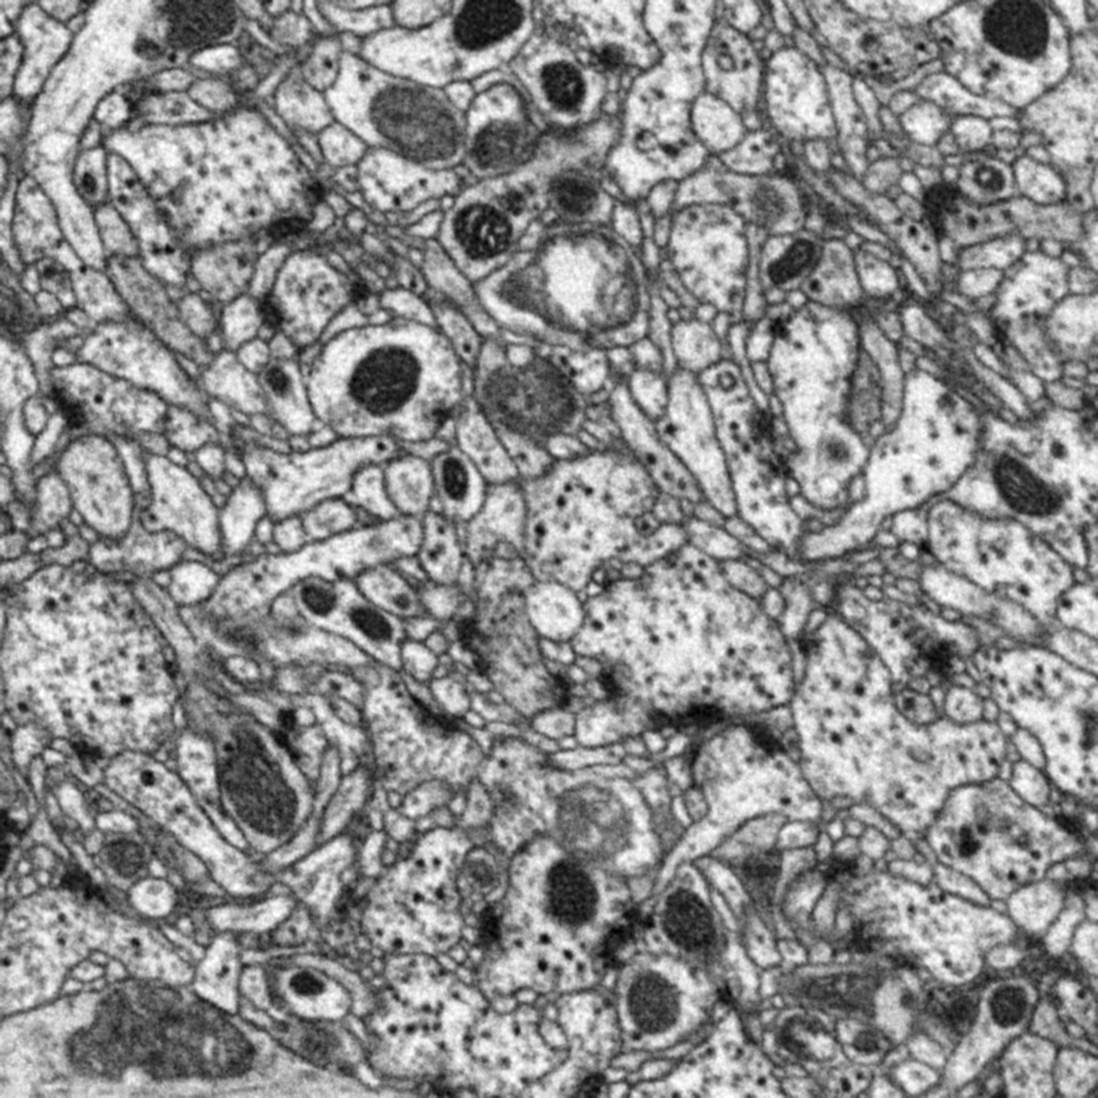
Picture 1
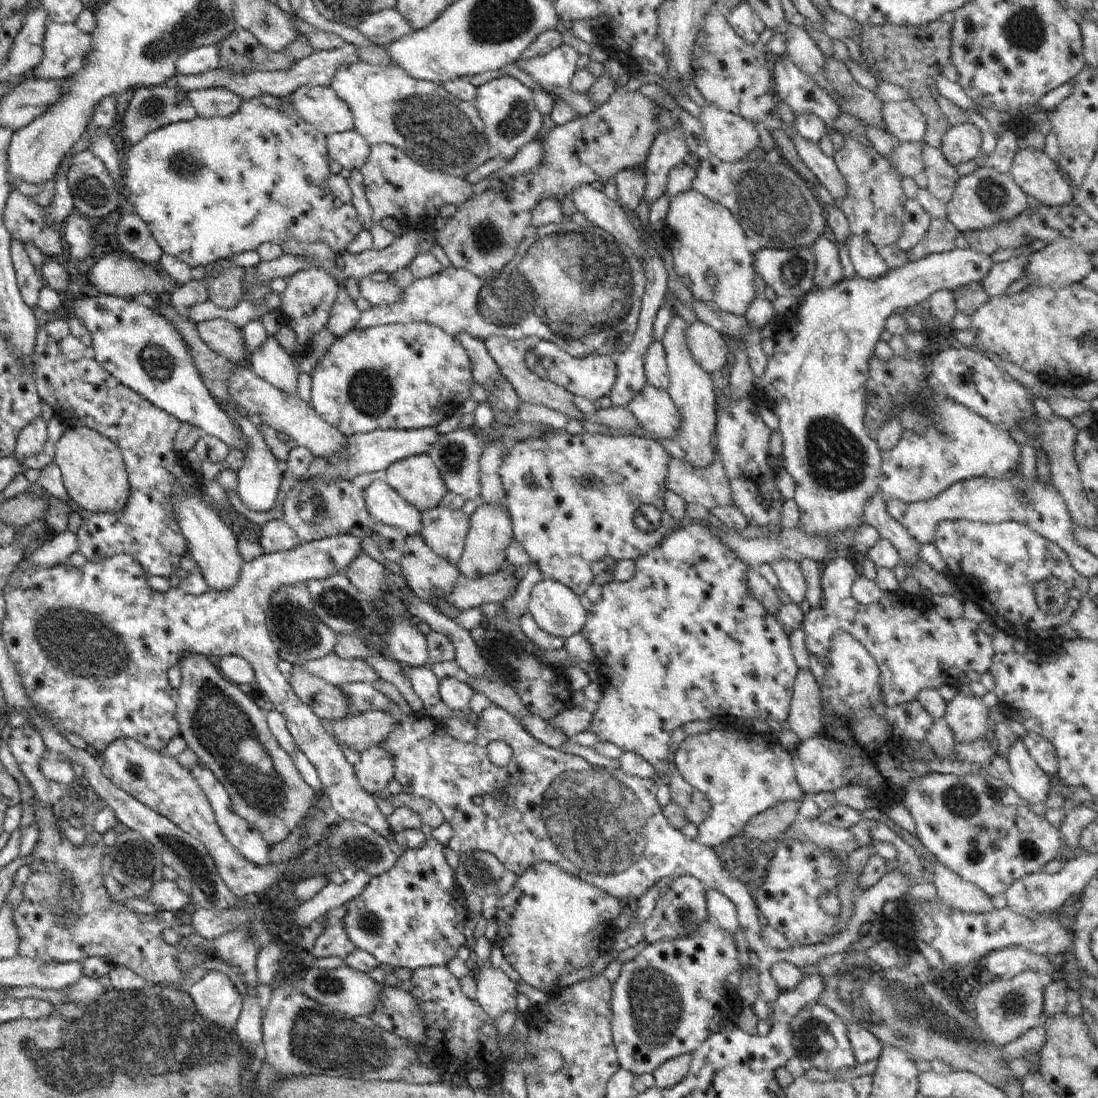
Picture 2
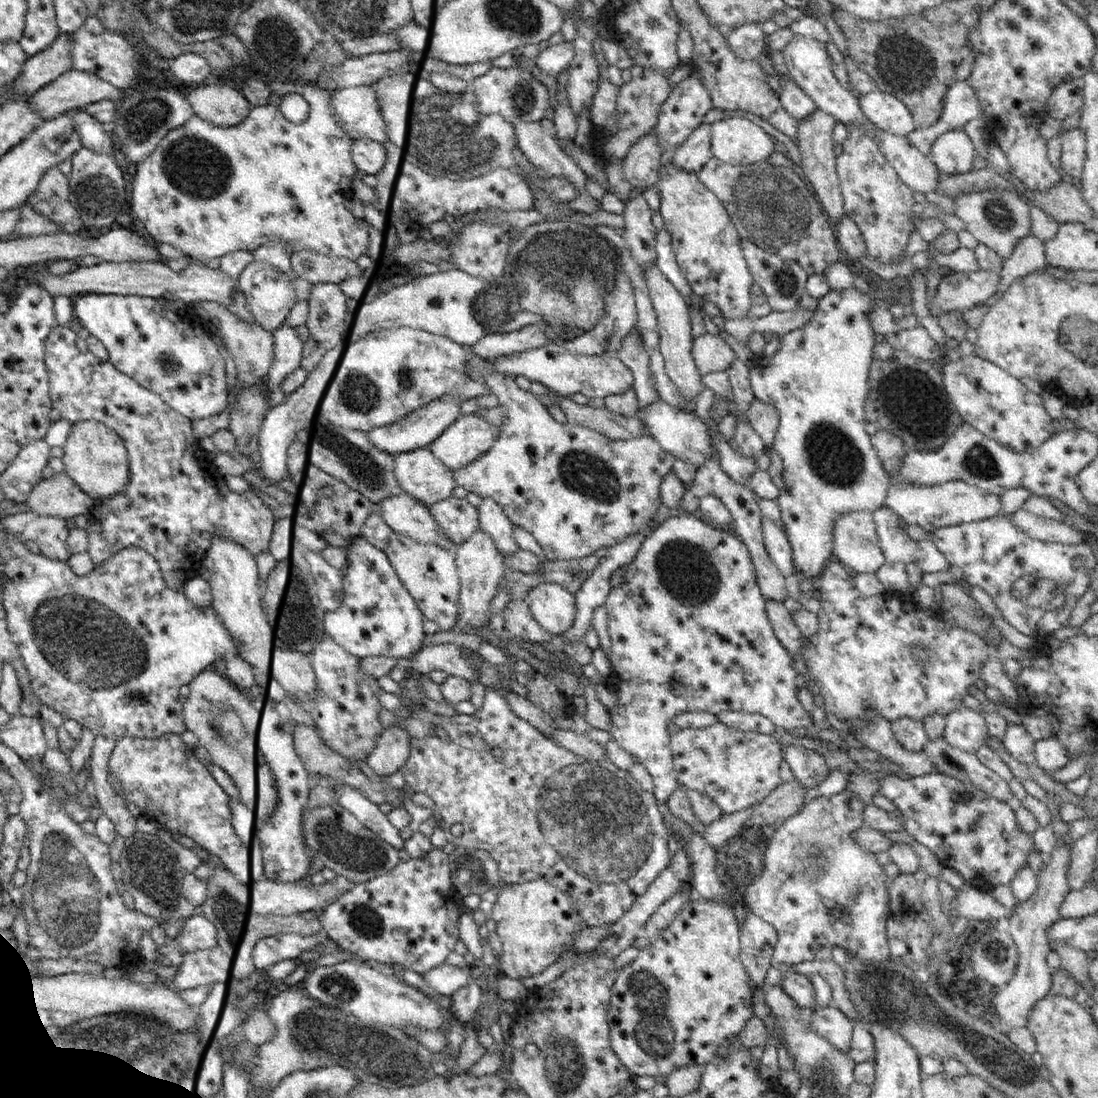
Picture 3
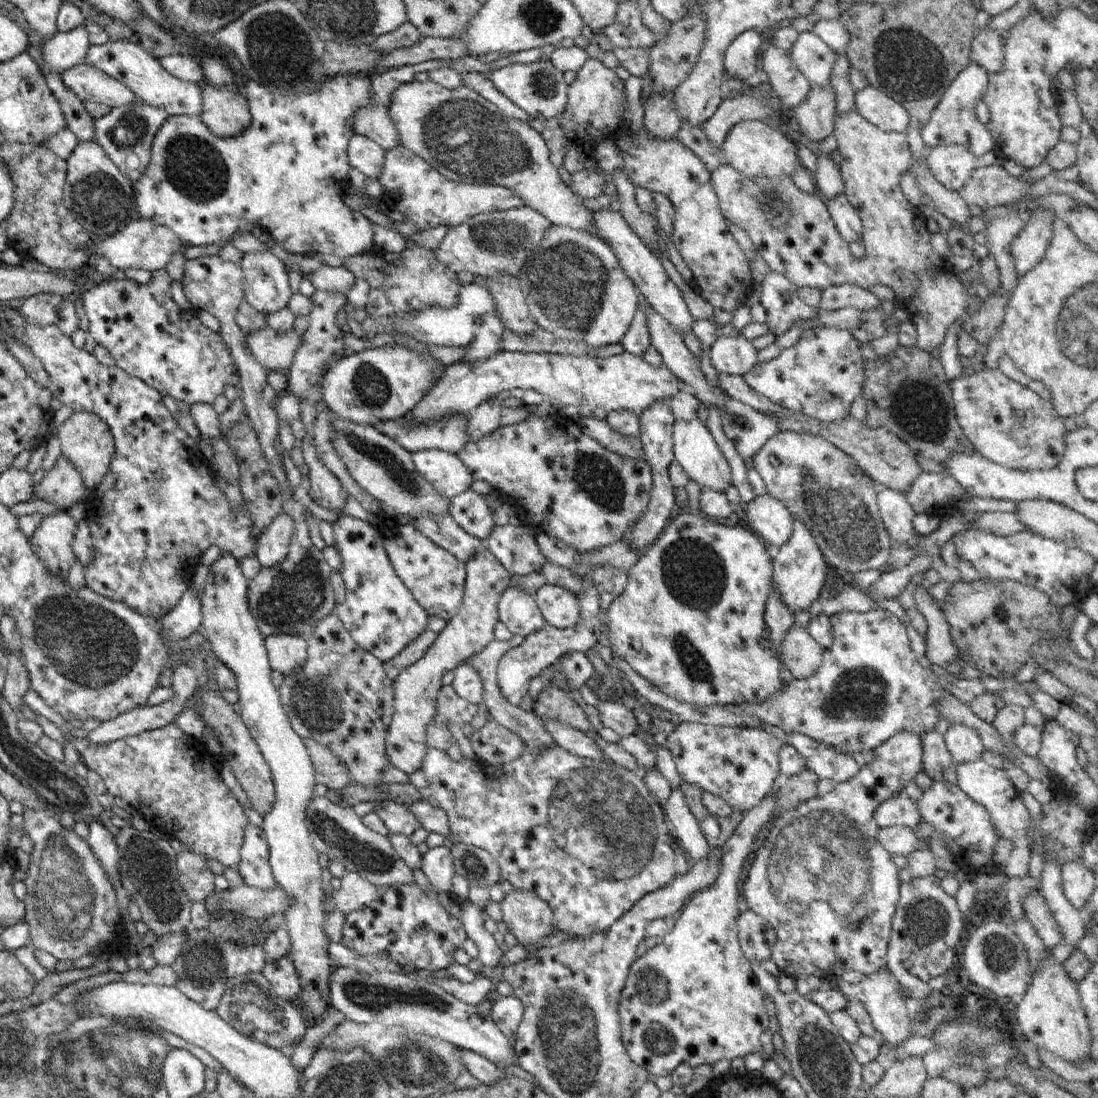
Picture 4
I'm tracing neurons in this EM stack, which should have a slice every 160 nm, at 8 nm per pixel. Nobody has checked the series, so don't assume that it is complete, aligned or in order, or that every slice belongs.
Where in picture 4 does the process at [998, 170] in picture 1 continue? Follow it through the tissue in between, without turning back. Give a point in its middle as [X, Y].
[1003, 227]

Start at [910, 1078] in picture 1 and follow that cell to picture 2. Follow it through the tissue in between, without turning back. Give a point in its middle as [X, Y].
[963, 1087]

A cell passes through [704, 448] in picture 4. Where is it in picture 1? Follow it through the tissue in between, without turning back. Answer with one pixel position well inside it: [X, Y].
[649, 390]

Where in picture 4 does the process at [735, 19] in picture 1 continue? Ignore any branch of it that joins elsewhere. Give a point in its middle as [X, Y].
[742, 61]

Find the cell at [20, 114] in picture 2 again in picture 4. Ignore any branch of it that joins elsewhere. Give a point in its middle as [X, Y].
[87, 82]

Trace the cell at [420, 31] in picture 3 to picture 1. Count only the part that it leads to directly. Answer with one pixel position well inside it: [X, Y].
[361, 23]

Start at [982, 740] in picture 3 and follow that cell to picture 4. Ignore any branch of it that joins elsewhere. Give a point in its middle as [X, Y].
[965, 745]

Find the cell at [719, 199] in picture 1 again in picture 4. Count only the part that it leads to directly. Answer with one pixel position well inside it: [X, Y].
[793, 232]

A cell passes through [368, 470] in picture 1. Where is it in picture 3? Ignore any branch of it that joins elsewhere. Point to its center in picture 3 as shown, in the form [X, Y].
[407, 517]

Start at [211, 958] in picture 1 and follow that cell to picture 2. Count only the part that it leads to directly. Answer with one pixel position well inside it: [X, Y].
[217, 1000]

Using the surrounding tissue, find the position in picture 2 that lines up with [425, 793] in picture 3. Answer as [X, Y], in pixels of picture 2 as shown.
[430, 794]

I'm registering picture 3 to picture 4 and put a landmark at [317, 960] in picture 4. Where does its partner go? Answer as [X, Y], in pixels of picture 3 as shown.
[307, 958]

